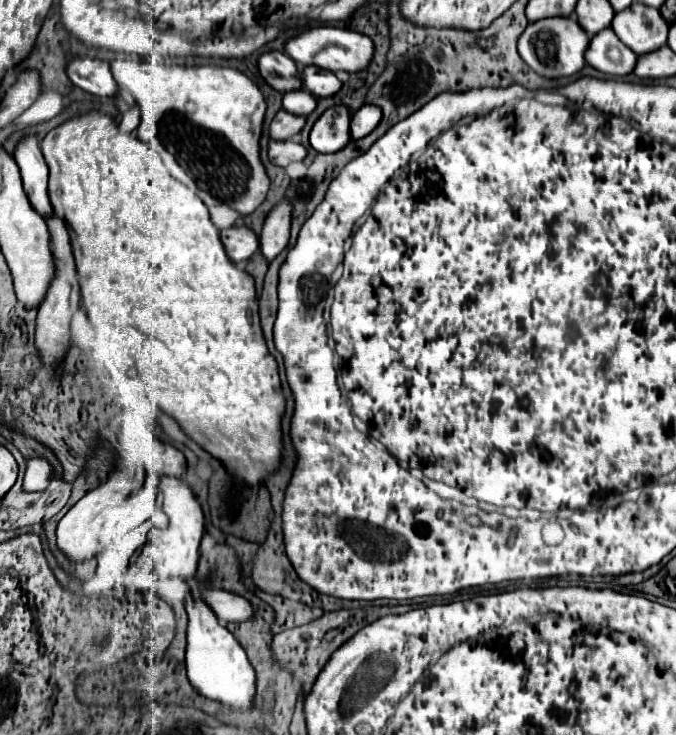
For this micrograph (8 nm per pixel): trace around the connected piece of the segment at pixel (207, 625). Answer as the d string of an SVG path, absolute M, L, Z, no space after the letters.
M185 595L185 609L189 613L189 629L187 629L187 677L193 687L209 697L217 699L233 709L249 709L255 695L255 671L237 643L237 639L217 621L217 615L205 601Z

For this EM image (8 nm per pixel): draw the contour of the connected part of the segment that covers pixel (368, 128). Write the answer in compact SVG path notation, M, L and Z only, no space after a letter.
M365 103L361 109L357 109L351 117L351 137L361 139L369 135L381 121L381 109L377 105Z

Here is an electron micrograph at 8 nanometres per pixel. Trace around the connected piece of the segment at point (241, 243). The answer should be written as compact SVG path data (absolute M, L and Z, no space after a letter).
M229 227L221 231L221 243L233 263L249 259L259 249L259 239L249 227Z

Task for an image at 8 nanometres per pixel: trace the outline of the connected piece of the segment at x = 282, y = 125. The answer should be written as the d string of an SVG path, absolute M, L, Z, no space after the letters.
M281 109L275 115L275 119L271 121L269 135L275 141L285 141L285 139L291 139L293 135L297 135L303 127L305 127L305 117L299 117L299 115L293 115L293 113Z

